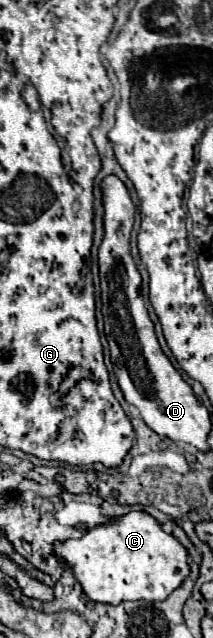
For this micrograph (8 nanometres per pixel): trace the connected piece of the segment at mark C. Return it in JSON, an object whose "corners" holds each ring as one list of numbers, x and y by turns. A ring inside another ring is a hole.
{"corners":[[130,511,118,519,112,519,110,523,86,529,86,533,80,539,56,541,54,555,72,569,74,577,82,585,84,595,90,601,108,605,118,605,122,601,136,601,136,599,164,601,176,587,180,587,180,583,190,573,186,549,170,533,164,533,158,521,144,511]]}

